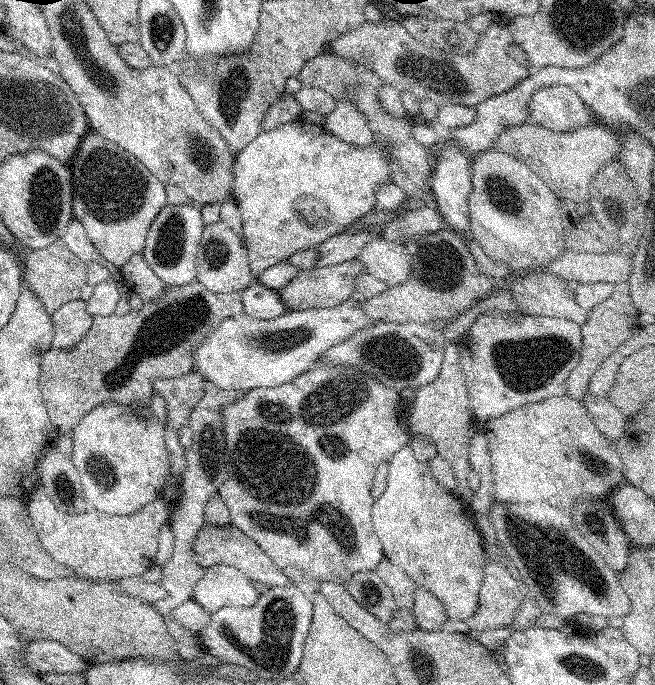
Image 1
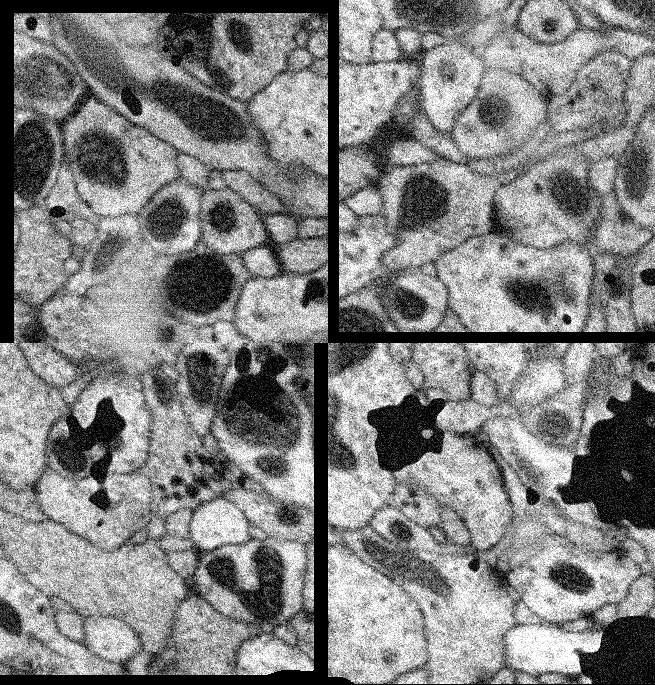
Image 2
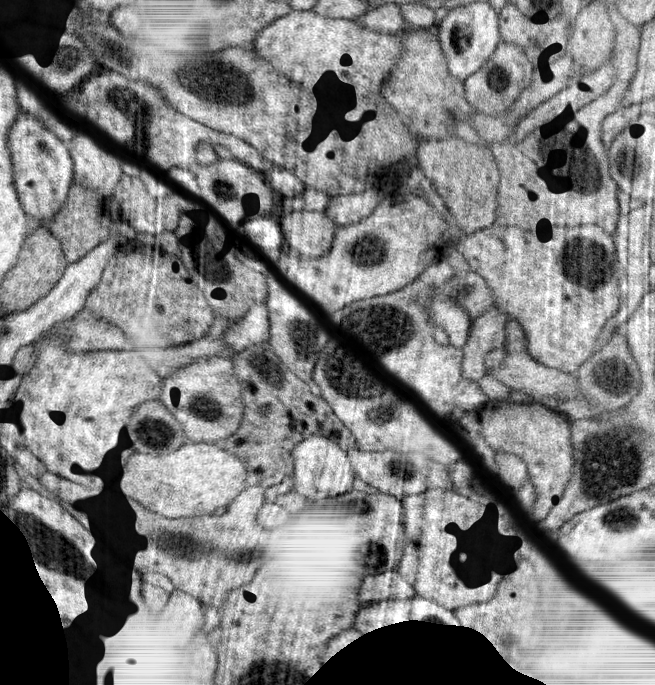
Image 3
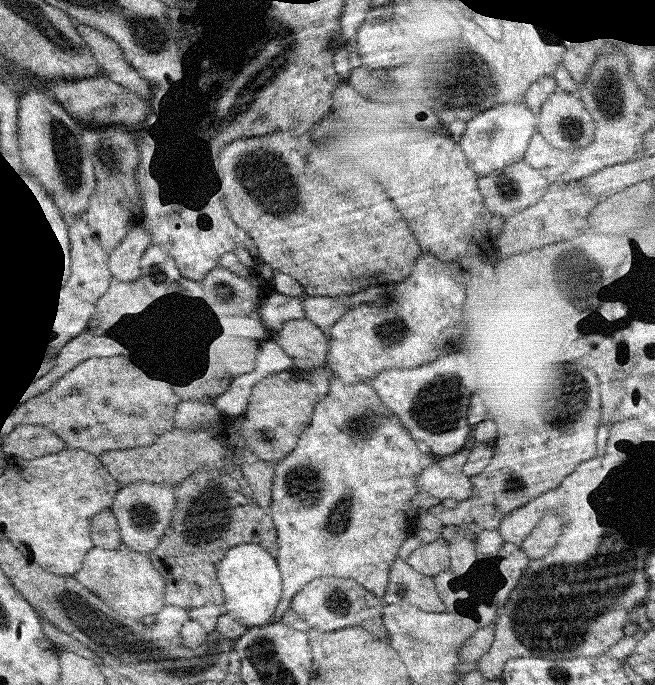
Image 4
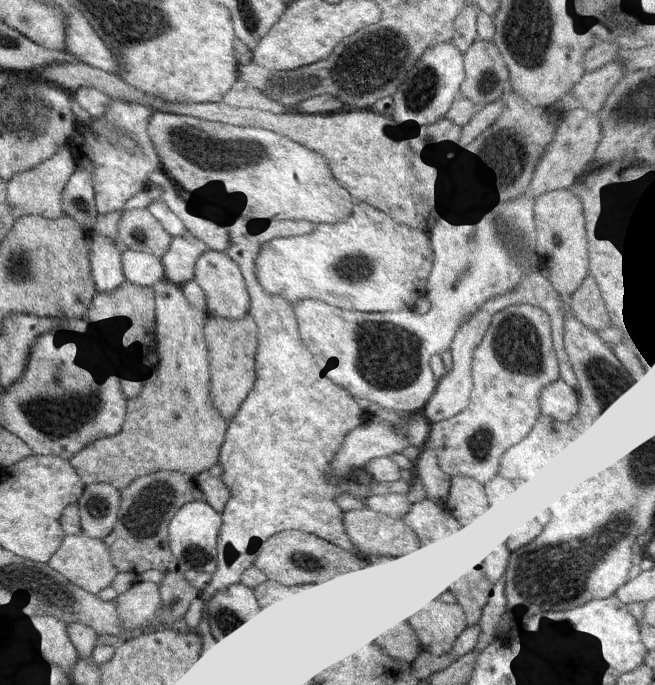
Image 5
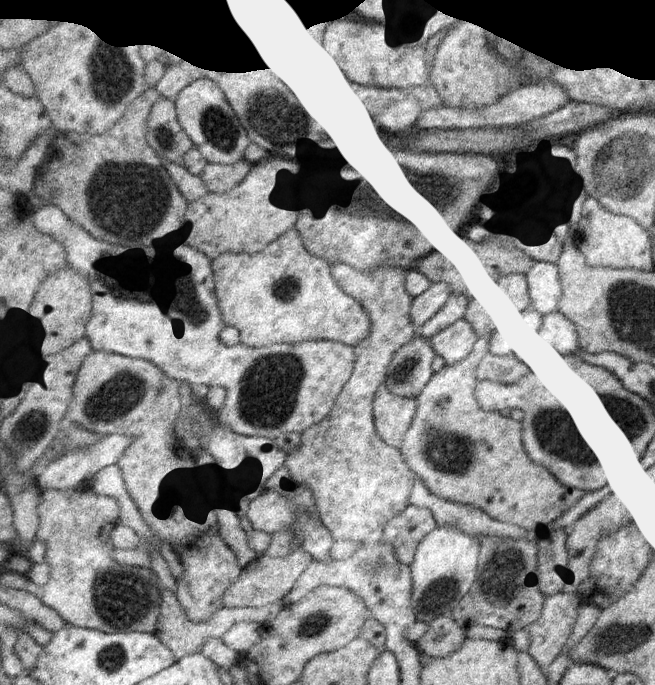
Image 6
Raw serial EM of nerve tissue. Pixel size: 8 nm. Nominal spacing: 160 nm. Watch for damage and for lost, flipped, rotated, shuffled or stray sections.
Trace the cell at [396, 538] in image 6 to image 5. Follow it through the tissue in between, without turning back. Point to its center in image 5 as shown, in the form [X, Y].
[211, 483]

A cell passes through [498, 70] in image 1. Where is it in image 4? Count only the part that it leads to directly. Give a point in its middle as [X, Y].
[456, 79]

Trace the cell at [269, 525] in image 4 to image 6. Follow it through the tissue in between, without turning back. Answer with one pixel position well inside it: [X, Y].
[505, 595]

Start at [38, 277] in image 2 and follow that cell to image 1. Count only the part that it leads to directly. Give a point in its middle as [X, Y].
[58, 278]

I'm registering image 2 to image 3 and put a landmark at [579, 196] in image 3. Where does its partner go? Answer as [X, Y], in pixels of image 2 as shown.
[564, 227]

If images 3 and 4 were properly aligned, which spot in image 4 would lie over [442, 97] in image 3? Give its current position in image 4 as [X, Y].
[459, 210]

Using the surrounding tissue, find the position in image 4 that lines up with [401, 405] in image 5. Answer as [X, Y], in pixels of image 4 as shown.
[442, 450]

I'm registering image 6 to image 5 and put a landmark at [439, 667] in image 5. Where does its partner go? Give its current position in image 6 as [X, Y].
[239, 684]

